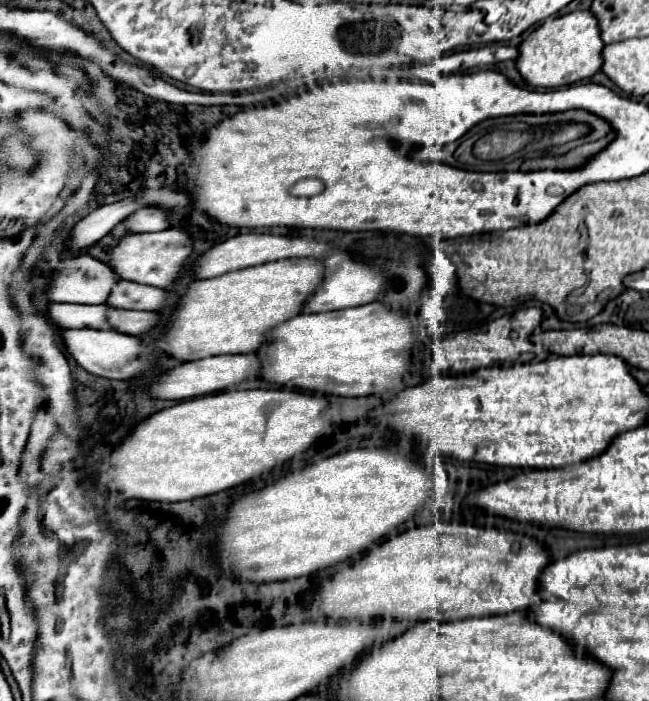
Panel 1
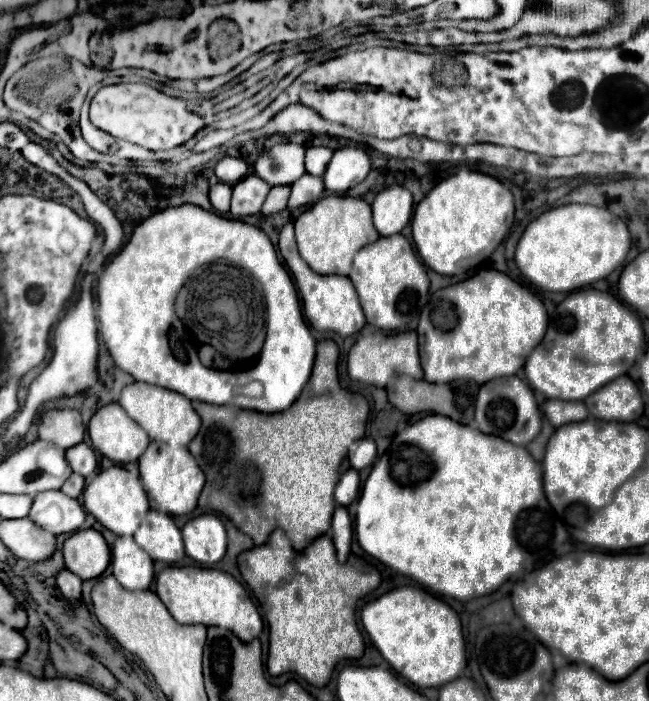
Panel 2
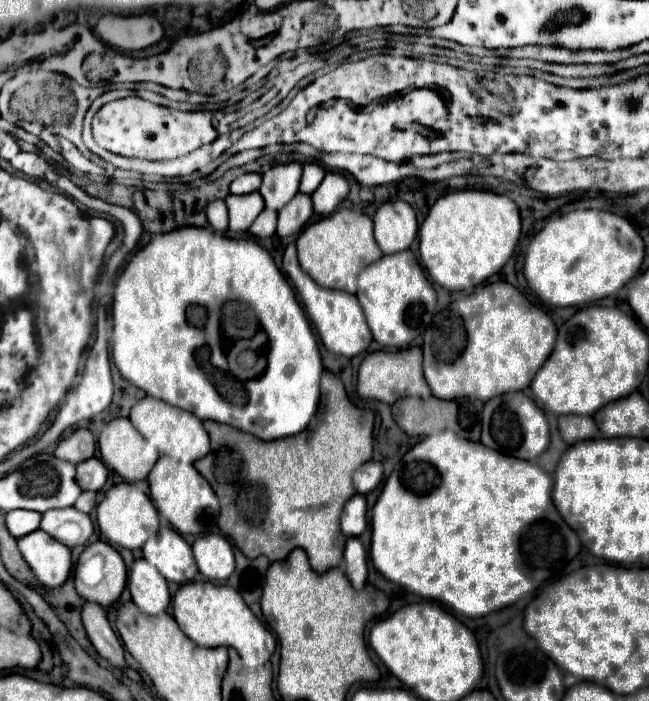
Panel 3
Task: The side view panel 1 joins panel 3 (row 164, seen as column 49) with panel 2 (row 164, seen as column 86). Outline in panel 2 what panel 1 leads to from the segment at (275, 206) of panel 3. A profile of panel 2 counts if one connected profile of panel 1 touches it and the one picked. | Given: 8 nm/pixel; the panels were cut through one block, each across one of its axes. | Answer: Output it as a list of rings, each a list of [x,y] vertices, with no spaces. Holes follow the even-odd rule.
[[[276,144],[270,148],[268,154],[260,156],[254,162],[254,174],[264,178],[270,186],[292,184],[306,172],[304,152],[306,148],[300,144]]]

